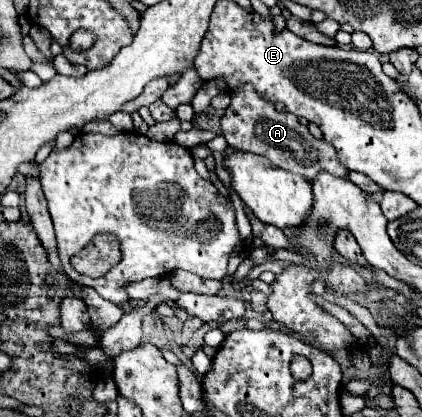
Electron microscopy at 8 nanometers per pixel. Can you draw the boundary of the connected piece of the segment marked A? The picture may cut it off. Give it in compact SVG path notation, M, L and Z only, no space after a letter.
M249 82L241 84L235 92L231 92L231 104L225 110L225 116L221 118L221 130L227 144L233 150L265 156L271 164L287 172L301 174L307 180L313 180L319 170L327 170L333 176L343 176L343 178L349 172L347 168L343 168L343 164L339 164L335 148L331 144L313 138L307 126L303 126L295 114L279 112L275 104L259 96L255 86L251 86Z

